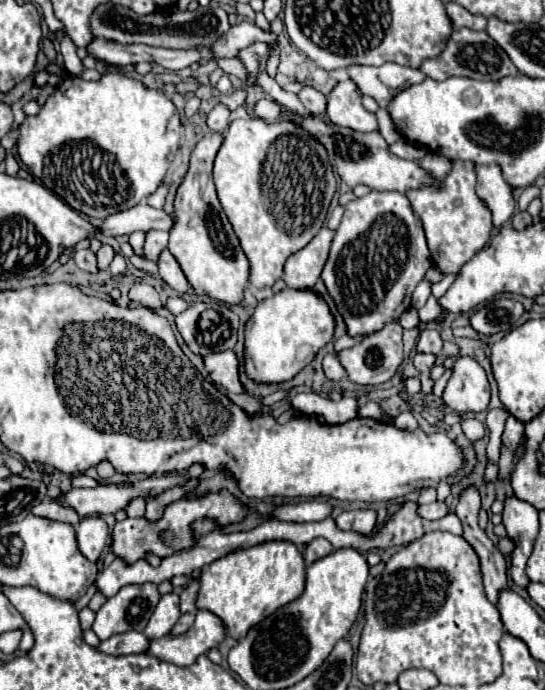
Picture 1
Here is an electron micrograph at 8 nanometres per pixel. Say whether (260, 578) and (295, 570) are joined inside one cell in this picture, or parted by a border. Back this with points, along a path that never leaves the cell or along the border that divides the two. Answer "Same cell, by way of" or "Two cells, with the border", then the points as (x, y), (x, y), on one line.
Same cell, by way of (292, 580)

